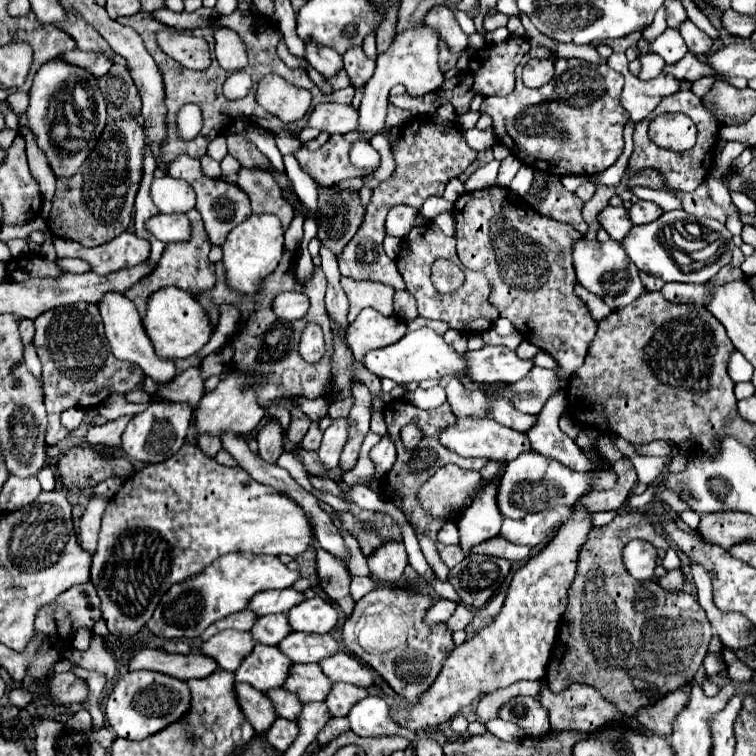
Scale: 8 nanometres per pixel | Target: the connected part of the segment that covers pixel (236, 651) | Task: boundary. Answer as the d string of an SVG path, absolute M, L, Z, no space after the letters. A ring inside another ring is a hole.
M220 631L200 645L200 653L212 657L220 669L236 671L254 645L248 631Z

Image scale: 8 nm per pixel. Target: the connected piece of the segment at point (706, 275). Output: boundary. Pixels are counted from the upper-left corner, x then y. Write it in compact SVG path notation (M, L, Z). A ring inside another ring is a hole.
M682 209L662 213L656 221L648 225L632 227L620 245L640 271L656 275L664 281L682 281L682 283L710 281L724 265L730 263L734 249L732 233L722 223L706 217L698 219ZM688 223L696 223L702 229L702 235L698 239L684 235L684 225Z

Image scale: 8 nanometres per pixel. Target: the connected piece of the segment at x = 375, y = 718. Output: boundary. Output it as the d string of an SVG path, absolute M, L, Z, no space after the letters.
M368 695L360 699L356 705L352 705L348 713L352 731L362 735L362 737L372 737L372 735L384 735L384 733L400 733L408 737L409 741L414 740L412 731L398 727L390 717L388 717L388 703L382 697Z

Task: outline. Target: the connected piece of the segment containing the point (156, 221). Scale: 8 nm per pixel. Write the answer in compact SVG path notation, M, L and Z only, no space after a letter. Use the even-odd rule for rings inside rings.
M154 215L146 221L146 229L160 241L170 243L170 241L184 241L190 237L190 223L186 215Z

